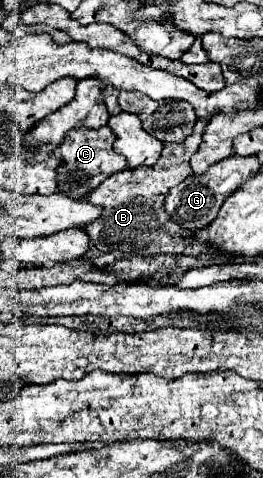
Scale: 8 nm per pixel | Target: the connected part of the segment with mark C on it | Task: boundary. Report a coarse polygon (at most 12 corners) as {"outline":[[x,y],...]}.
{"outline":[[109,127],[69,131],[59,193],[75,199],[127,169]]}

